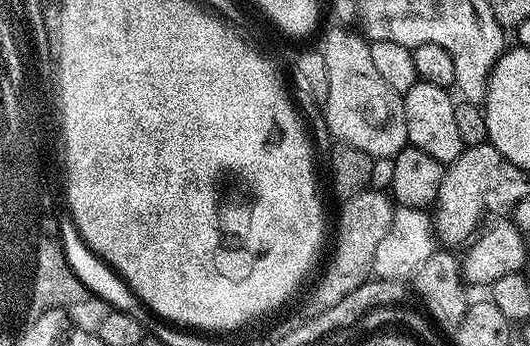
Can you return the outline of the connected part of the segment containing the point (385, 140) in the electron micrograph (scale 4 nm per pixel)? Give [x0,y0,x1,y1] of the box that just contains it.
[323,26,408,158]

